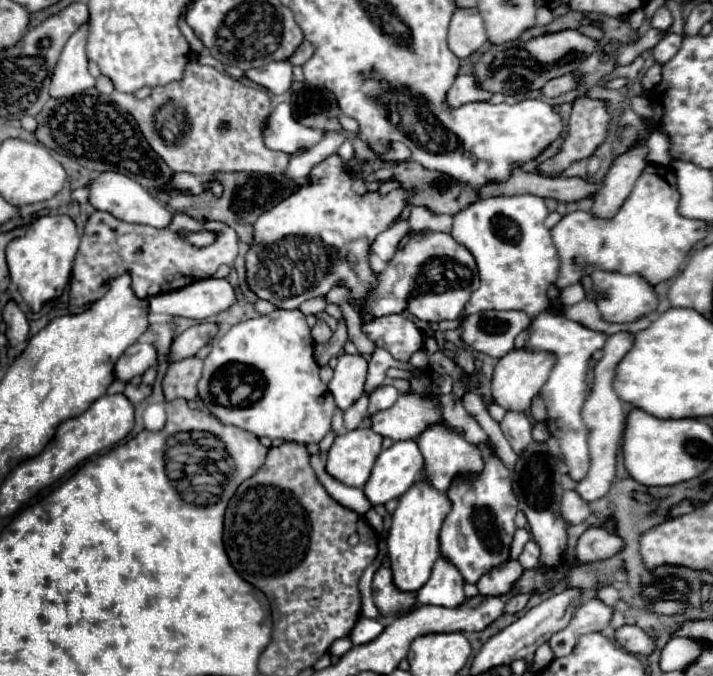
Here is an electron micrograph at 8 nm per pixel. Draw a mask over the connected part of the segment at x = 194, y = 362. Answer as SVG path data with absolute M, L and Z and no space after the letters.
M192 356L182 362L174 362L168 368L168 374L164 378L166 400L174 400L174 398L194 400L198 396L196 384L198 384L200 376L202 376L202 360L200 358Z

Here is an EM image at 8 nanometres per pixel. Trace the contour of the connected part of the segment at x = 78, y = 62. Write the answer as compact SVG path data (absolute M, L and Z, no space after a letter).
M84 24L74 32L74 36L66 42L62 56L54 68L54 76L50 82L50 96L74 96L94 86L94 78L88 72L88 58L86 58L86 32L88 26Z

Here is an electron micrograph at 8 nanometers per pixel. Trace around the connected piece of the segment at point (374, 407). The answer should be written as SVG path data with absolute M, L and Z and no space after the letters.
M378 386L372 394L370 394L370 404L368 404L368 412L376 414L380 410L386 410L394 404L394 400L398 400L400 392L394 386Z

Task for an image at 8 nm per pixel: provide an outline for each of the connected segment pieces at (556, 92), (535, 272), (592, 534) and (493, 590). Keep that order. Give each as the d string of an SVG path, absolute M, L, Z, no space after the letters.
M566 74L566 76L560 76L560 78L550 80L550 82L542 88L542 92L544 92L546 96L552 96L552 98L554 98L554 96L560 96L560 94L572 90L572 88L576 88L576 80L574 80L572 74Z
M538 196L482 198L454 214L452 236L460 244L466 244L470 252L474 252L480 272L480 288L470 296L466 304L466 314L474 314L482 310L524 310L530 318L534 318L550 306L546 290L558 276L558 254L552 244L550 230L544 226L546 216L548 216L548 208L544 204L544 198Z
M590 528L578 540L576 552L580 562L594 562L602 558L610 558L622 550L622 540L610 532L610 528Z
M510 560L506 568L498 568L498 572L488 572L486 576L482 576L482 580L478 582L478 590L482 596L508 594L512 592L514 582L518 582L522 574L524 574L524 568L520 566L520 562Z

